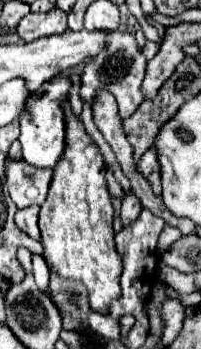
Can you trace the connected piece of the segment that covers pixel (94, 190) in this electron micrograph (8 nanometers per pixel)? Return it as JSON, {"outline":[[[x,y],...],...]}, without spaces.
{"outline":[[[69,102],[63,104],[65,118],[67,118],[67,150],[63,158],[53,168],[53,180],[49,188],[49,196],[41,206],[39,212],[39,230],[41,230],[41,244],[43,244],[43,256],[57,276],[79,280],[89,290],[89,304],[91,310],[107,314],[113,300],[121,298],[121,270],[123,260],[121,254],[115,248],[115,232],[113,232],[113,206],[111,206],[111,194],[107,190],[105,182],[105,162],[97,148],[97,144],[87,136],[81,120],[73,116]]]}

